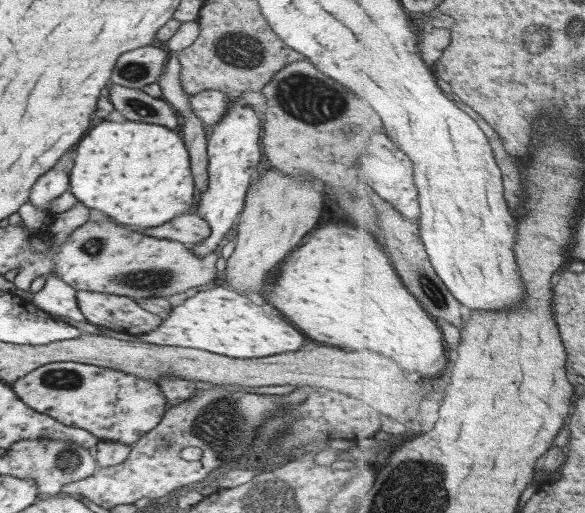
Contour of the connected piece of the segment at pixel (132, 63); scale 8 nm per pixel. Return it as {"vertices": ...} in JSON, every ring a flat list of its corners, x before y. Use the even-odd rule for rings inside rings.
{"vertices":[[149,45,125,51,117,57,109,82,132,89,140,89,143,85,156,82,166,57,162,49]]}

